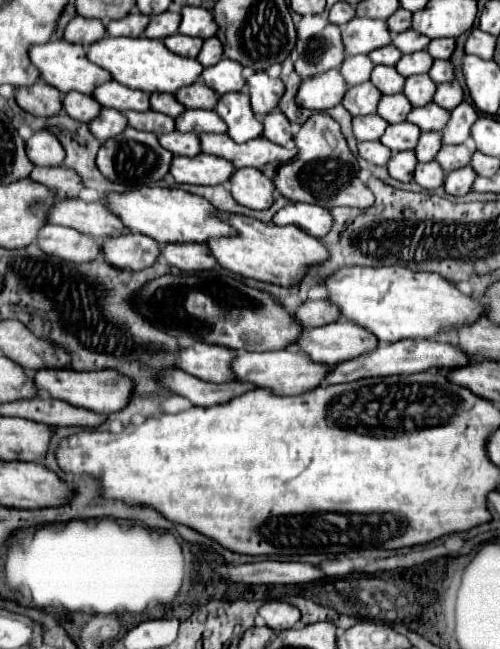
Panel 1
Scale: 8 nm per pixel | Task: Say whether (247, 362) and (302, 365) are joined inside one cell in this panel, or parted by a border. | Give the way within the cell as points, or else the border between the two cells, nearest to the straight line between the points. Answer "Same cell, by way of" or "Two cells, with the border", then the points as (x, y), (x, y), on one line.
Same cell, by way of (271, 361)

